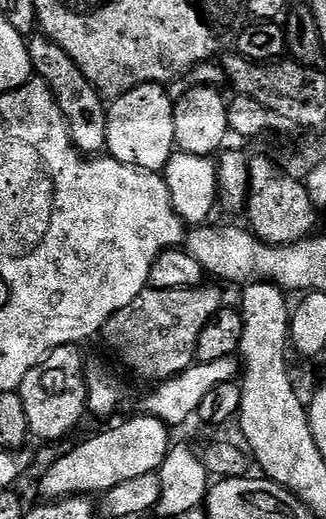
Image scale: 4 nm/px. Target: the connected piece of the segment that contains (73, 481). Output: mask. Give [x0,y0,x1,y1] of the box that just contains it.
[38,415,172,501]

